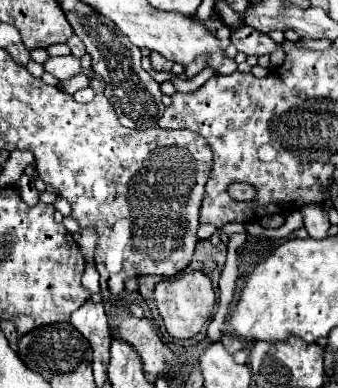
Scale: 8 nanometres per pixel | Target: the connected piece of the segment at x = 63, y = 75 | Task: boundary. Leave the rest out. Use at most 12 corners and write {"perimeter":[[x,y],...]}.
{"perimeter":[[49,56],[43,68],[61,82],[81,72],[75,56]]}

